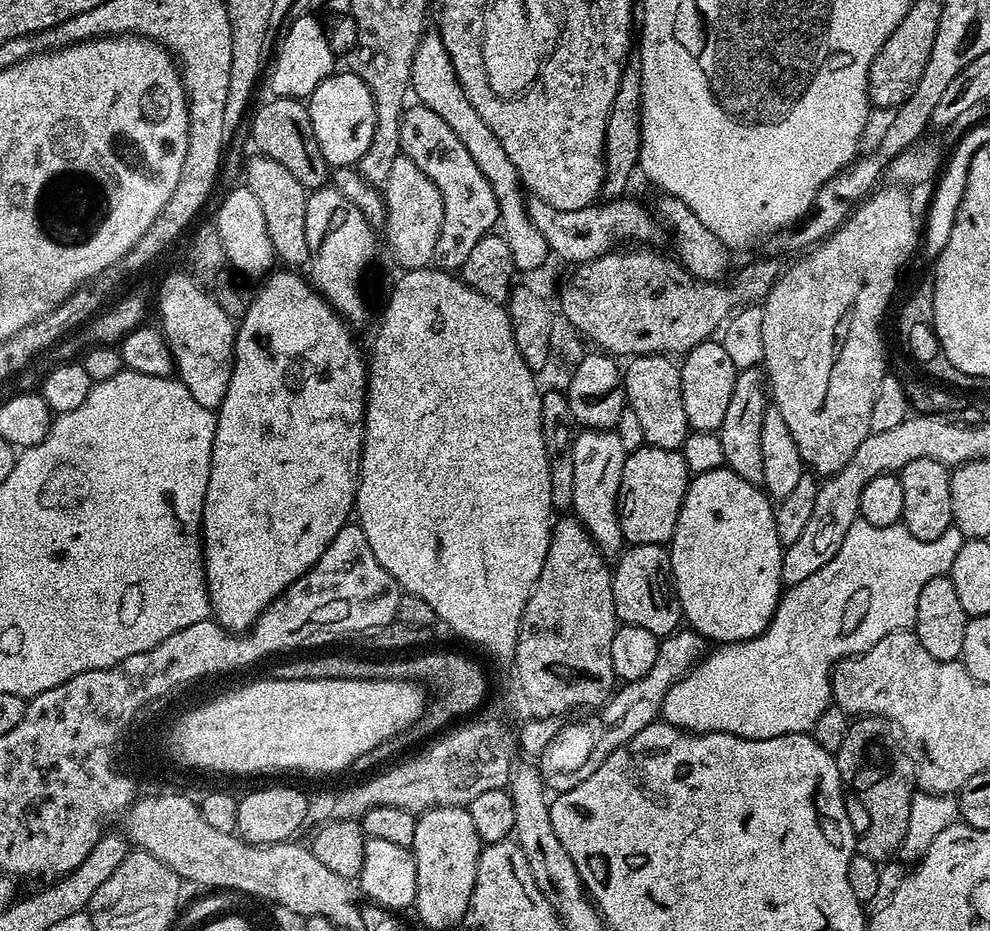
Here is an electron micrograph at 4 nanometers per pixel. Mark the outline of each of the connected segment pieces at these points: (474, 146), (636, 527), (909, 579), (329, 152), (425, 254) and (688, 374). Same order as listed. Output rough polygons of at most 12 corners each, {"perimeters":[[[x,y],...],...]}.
{"perimeters":[[[439,31],[414,50],[410,88],[458,134],[498,198],[523,273],[550,256],[510,154],[470,106]],[[645,446],[622,466],[629,545],[671,541],[690,473]],[[857,518],[768,629],[709,651],[663,719],[811,733],[833,668],[911,629],[954,526]],[[333,71],[307,97],[314,138],[333,169],[374,143],[372,91]],[[398,154],[382,185],[382,240],[401,269],[427,268],[442,194]],[[721,341],[694,346],[679,369],[688,427],[716,432],[738,369]]]}

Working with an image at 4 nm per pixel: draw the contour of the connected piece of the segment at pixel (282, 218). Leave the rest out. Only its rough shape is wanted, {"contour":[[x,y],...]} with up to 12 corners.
{"contour":[[253,155],[258,198],[277,261],[308,260],[308,192],[274,158]]}

